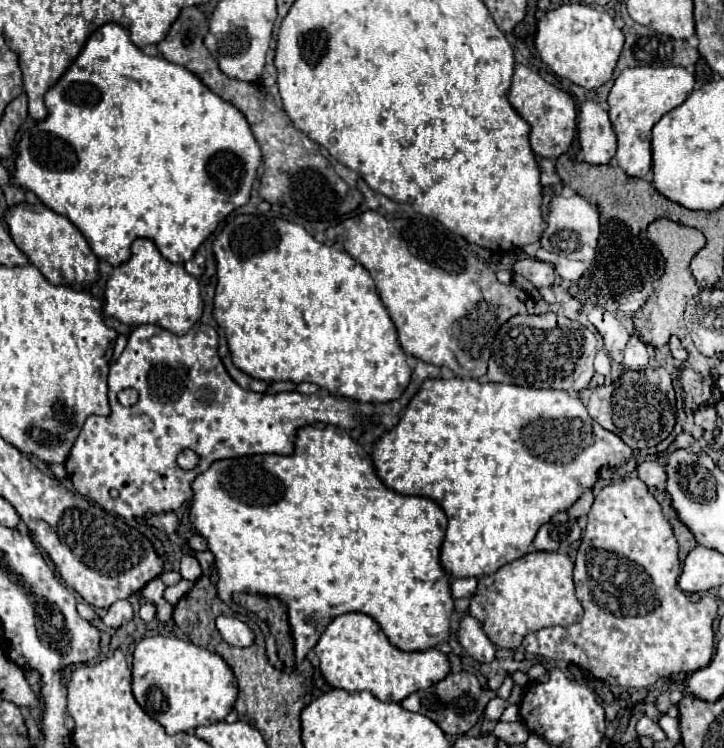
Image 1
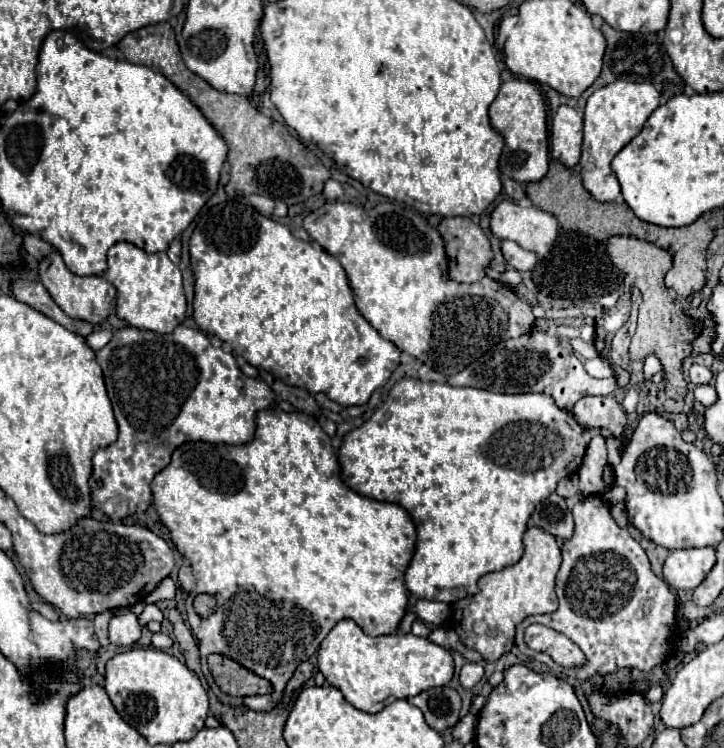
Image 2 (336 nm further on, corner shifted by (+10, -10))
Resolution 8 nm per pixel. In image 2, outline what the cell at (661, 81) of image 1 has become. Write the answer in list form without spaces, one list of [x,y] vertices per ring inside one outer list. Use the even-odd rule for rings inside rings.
[[[614,81],[598,91],[594,91],[584,109],[584,143],[580,157],[580,175],[584,189],[602,203],[616,201],[620,197],[620,185],[610,169],[614,155],[628,145],[644,127],[648,115],[660,105],[660,93],[652,83],[628,83]]]

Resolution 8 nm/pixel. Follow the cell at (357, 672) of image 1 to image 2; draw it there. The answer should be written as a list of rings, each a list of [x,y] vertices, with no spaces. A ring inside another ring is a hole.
[[[342,619],[320,645],[318,669],[356,709],[378,713],[392,703],[386,699],[408,699],[430,687],[446,685],[454,675],[454,661],[448,649],[426,637],[416,637],[412,633],[370,637],[352,619]]]

